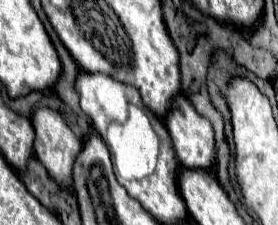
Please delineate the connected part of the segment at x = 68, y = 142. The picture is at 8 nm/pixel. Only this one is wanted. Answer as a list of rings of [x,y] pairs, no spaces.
[[[41,108],[33,114],[35,156],[59,186],[71,186],[73,162],[81,152],[81,140],[71,132],[59,112]]]

